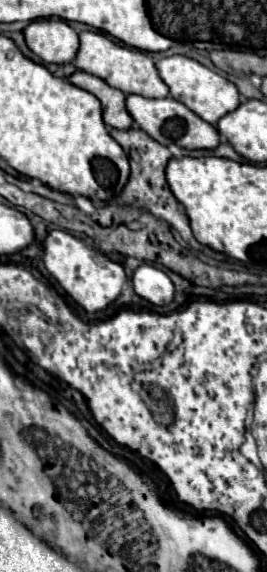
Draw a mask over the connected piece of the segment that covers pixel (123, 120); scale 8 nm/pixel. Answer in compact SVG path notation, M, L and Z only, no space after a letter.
M76 70L68 80L74 86L92 92L102 102L102 118L104 118L106 126L112 126L118 130L128 130L132 126L132 118L126 112L126 104L124 104L126 96L120 90L116 90L116 88L108 86L104 80L92 76L88 72L80 72L80 70Z

